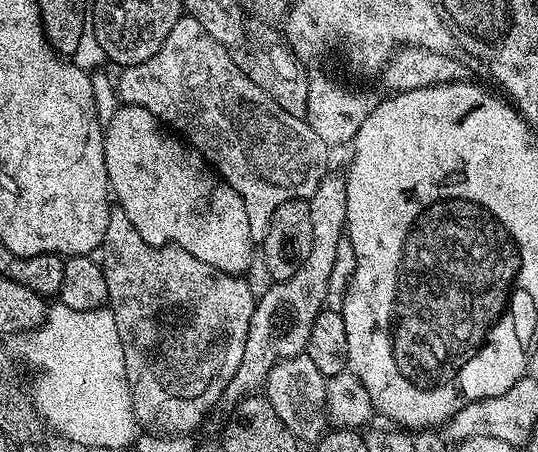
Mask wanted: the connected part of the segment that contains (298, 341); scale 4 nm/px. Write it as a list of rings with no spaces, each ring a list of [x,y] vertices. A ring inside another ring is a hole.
[[[327,174],[323,182],[319,182],[319,190],[315,190],[308,200],[311,210],[311,254],[307,254],[307,262],[303,262],[303,266],[299,266],[299,270],[291,274],[289,280],[270,283],[270,288],[262,296],[260,293],[256,297],[239,370],[235,370],[235,378],[231,378],[225,387],[226,401],[237,402],[264,389],[267,374],[271,374],[279,361],[291,360],[305,352],[311,338],[311,326],[315,326],[315,318],[326,307],[327,281],[331,279],[335,253],[339,250],[339,242],[347,228],[345,176],[333,175]]]

